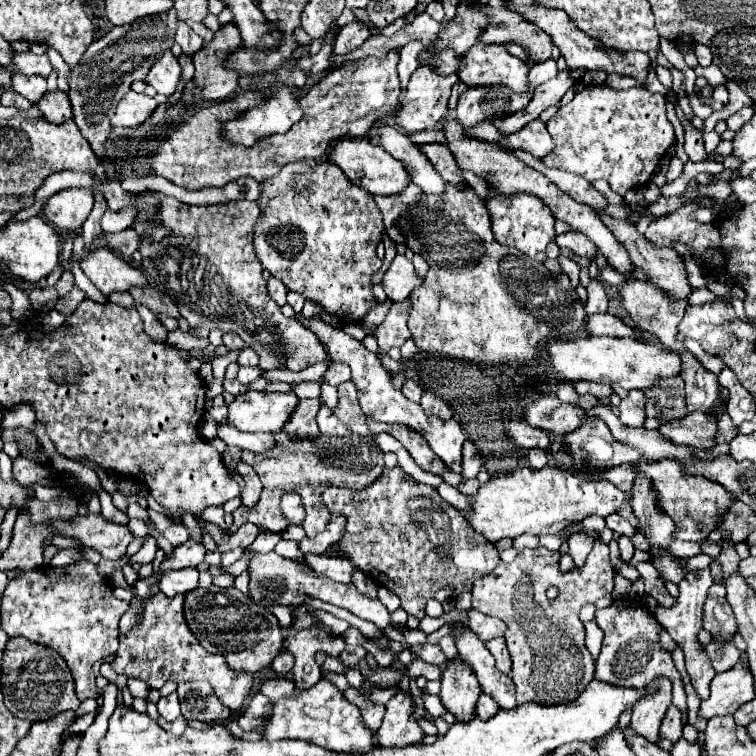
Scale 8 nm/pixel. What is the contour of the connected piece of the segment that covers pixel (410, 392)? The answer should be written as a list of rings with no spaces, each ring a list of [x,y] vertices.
[[[406,379],[406,383],[404,383],[404,387],[402,387],[402,393],[410,399],[410,401],[414,401],[414,403],[420,403],[420,399],[422,399],[422,395],[424,395],[424,389],[416,383],[416,381],[412,381],[412,379]]]

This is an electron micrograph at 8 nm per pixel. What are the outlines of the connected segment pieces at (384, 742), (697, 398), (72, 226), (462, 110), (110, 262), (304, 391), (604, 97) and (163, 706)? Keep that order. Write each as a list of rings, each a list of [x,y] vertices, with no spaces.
[[[400,691],[394,699],[386,703],[384,721],[376,731],[378,747],[404,747],[422,739],[424,733],[420,731],[416,721],[410,719],[412,711],[414,709],[404,691]]]
[[[690,351],[682,353],[680,359],[684,359],[684,373],[680,377],[686,383],[688,411],[700,411],[700,413],[712,415],[720,401],[718,375],[704,369]]]
[[[64,189],[52,195],[42,209],[42,215],[56,227],[64,231],[80,231],[90,209],[94,205],[94,195],[88,189]]]
[[[482,85],[480,89],[466,89],[458,99],[458,121],[462,125],[476,125],[480,121],[504,117],[514,109],[522,109],[528,103],[528,97],[532,97],[532,89],[528,93],[512,93],[510,89],[504,89],[504,85]]]
[[[98,247],[80,261],[84,275],[104,293],[124,293],[130,287],[146,287],[148,281],[140,269],[116,257],[110,249]]]
[[[320,381],[294,385],[294,393],[296,393],[300,399],[306,399],[306,397],[320,397]]]
[[[605,84],[584,87],[546,121],[546,127],[556,143],[552,153],[542,159],[546,167],[576,173],[588,183],[604,179],[618,195],[644,185],[676,141],[672,123],[666,119],[666,99],[640,85],[628,90],[612,89]]]
[[[172,693],[168,697],[160,697],[158,705],[158,713],[160,717],[164,717],[166,721],[174,721],[180,715],[180,705],[178,705],[178,695]]]

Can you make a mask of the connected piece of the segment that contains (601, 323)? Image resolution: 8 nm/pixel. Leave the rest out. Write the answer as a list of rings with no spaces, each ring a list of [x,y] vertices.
[[[610,313],[590,315],[586,321],[588,321],[590,335],[610,335],[610,337],[630,337],[630,339],[642,339],[644,337],[642,331],[626,325],[622,319],[610,315]]]

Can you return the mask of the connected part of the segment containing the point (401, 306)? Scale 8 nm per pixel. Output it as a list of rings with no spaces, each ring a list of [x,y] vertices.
[[[392,303],[388,317],[376,331],[380,353],[388,353],[390,347],[400,347],[404,345],[406,339],[410,339],[406,321],[408,321],[408,303]]]

